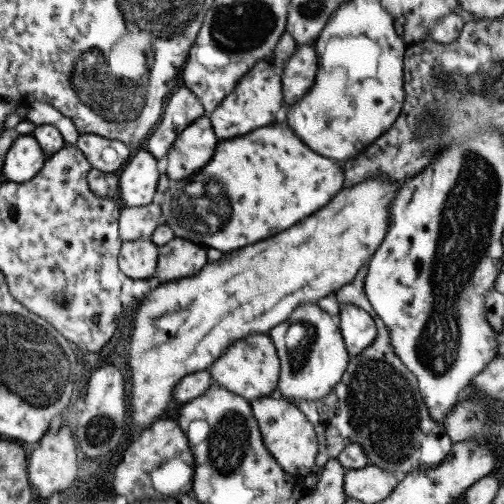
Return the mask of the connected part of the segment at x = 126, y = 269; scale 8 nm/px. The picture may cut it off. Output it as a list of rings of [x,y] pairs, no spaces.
[[[149,239],[123,241],[116,258],[118,269],[131,279],[148,279],[156,271],[158,249]]]

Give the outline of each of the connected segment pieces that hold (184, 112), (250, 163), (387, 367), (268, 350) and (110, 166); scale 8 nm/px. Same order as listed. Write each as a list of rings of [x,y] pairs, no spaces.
[[[180,84],[166,101],[160,123],[147,136],[145,152],[157,160],[164,159],[178,134],[204,114],[199,100]]]
[[[279,119],[274,124],[262,126],[237,138],[218,141],[209,162],[202,166],[191,179],[181,185],[169,186],[162,192],[163,197],[159,200],[160,224],[167,225],[174,237],[188,239],[196,244],[205,244],[205,247],[209,247],[211,242],[213,248],[221,252],[229,252],[229,250],[237,250],[241,246],[259,242],[263,238],[269,238],[293,226],[301,218],[325,206],[339,192],[341,186],[343,186],[341,168],[333,160],[323,158],[313,150],[309,150],[293,134],[287,124]]]
[[[364,262],[351,282],[344,284],[334,292],[334,297],[339,307],[343,304],[354,304],[371,316],[376,326],[375,340],[361,353],[349,356],[347,367],[343,371],[341,379],[336,386],[333,386],[327,396],[317,401],[297,401],[294,398],[287,398],[287,401],[298,407],[305,419],[314,428],[318,442],[315,465],[321,467],[329,459],[337,458],[340,450],[354,442],[363,449],[369,465],[379,466],[381,470],[394,472],[397,477],[402,478],[411,470],[423,470],[424,468],[437,466],[449,454],[452,442],[445,434],[442,425],[429,418],[427,407],[422,401],[415,378],[397,359],[397,355],[393,353],[387,327],[374,313],[364,293],[363,281],[367,271],[367,262]]]
[[[257,333],[232,342],[209,369],[214,383],[251,401],[275,394],[280,365],[270,336],[267,333]]]
[[[81,134],[76,138],[76,148],[84,154],[84,157],[88,160],[90,168],[100,170],[100,172],[116,172],[118,173],[120,166],[127,162],[129,158],[129,148],[126,144],[119,142],[118,140],[109,140],[96,134]]]

